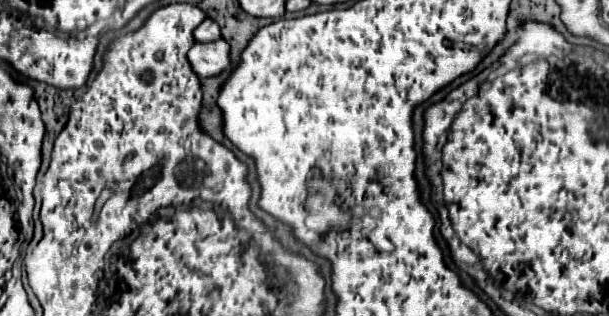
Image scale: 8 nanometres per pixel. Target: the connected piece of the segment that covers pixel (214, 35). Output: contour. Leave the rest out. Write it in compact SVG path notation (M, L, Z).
M205 19L195 29L195 41L217 41L221 39L221 27L213 19Z

